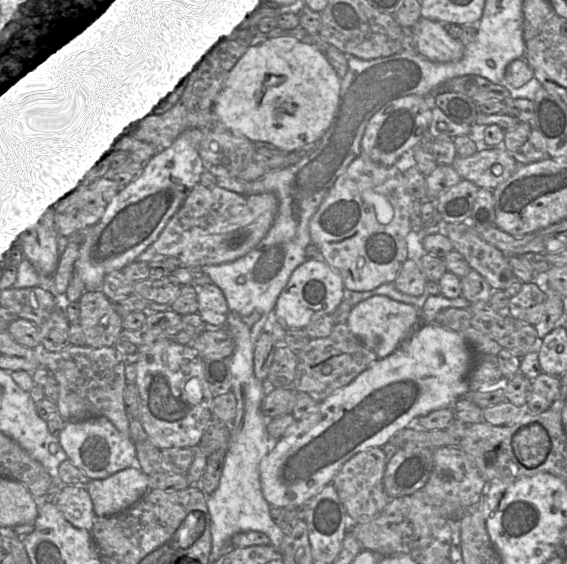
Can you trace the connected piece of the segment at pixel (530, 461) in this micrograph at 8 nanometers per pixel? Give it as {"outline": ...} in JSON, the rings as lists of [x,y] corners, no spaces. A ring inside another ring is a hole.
{"outline":[[[538,423],[521,427],[512,438],[512,448],[517,460],[527,468],[542,464],[551,448],[545,428]]]}

